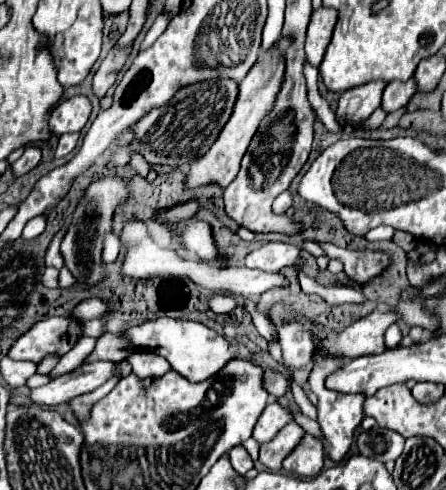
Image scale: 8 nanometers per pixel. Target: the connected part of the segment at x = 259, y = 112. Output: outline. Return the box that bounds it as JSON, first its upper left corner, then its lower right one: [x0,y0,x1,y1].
[187,36,293,188]

